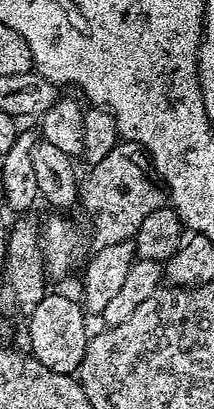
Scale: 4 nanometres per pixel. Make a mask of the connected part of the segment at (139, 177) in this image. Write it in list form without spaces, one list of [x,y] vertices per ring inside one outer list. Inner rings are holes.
[[[119,142],[103,162],[88,171],[79,184],[79,209],[89,219],[94,249],[132,241],[143,220],[166,203],[166,193],[157,192],[158,181],[151,175],[151,161],[140,143]]]

